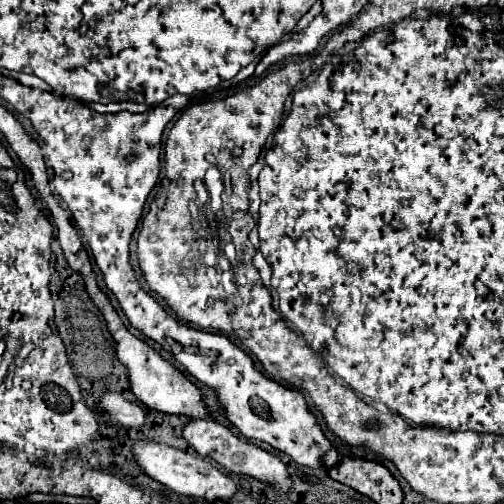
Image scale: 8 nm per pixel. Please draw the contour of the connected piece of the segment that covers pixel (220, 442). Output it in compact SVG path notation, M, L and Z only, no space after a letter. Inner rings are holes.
M197 418L197 420L189 420L183 428L183 438L201 454L201 456L209 456L213 458L217 464L221 464L227 472L233 472L233 474L247 474L247 476L253 476L253 478L259 478L261 482L267 482L271 484L277 492L285 494L289 492L291 488L291 480L289 480L289 474L287 474L287 468L285 464L271 452L247 442L247 440L241 440L237 438L227 426L219 424L219 422L213 422L213 420L203 420L203 418Z

